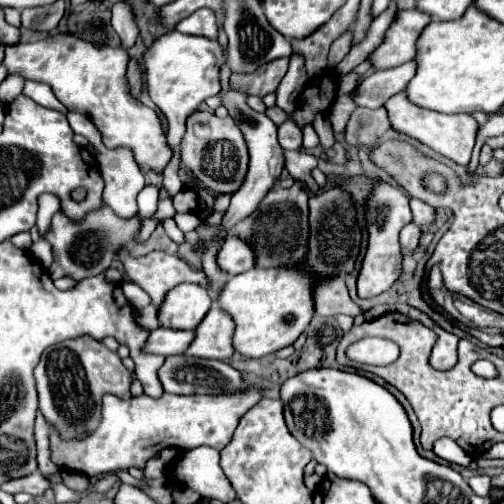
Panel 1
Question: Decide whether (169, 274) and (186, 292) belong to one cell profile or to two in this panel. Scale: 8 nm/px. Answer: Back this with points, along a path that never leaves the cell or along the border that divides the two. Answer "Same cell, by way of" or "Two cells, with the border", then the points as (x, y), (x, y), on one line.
Two cells, with the border (158, 310), (161, 308), (167, 293), (181, 283), (194, 283), (207, 289)

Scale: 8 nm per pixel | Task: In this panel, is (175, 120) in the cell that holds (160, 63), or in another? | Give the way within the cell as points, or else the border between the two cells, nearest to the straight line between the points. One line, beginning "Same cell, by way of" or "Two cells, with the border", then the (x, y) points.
Same cell, by way of (164, 101)

